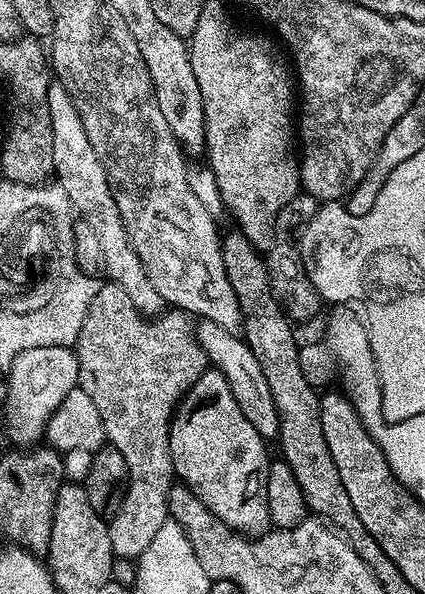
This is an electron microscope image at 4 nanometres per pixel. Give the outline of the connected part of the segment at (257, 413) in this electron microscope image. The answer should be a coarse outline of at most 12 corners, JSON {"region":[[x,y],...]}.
{"region":[[197,323],[207,363],[220,371],[244,420],[277,439],[268,380],[245,340]]}

